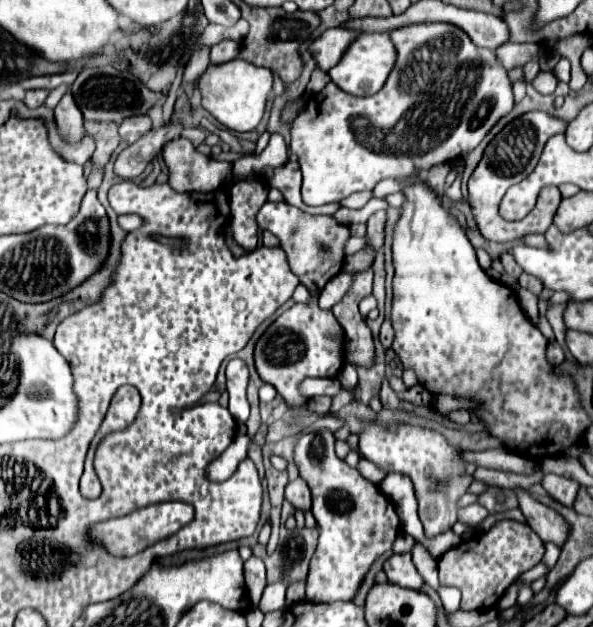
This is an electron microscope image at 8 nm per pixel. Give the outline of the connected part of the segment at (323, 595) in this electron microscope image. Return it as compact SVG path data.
M329 430L301 434L295 442L293 462L299 470L299 476L309 484L313 494L313 516L319 528L319 544L309 564L307 576L307 600L353 600L363 584L365 574L371 570L375 560L385 552L393 550L393 542L399 536L401 522L399 516L389 502L389 498L369 480L365 480L359 470L347 466L341 458L337 458L333 450L335 436Z

